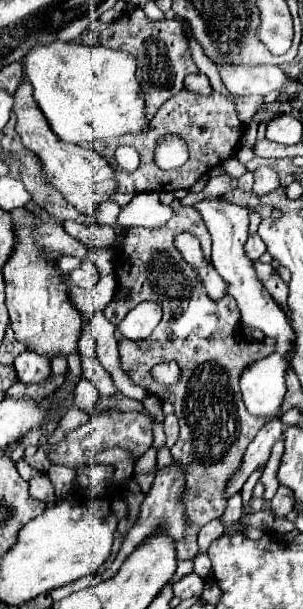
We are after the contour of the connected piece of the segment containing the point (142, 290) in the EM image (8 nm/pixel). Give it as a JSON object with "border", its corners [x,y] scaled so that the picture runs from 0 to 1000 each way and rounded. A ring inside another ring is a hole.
{"border":[[[574,327],[561,340],[574,353],[548,369],[515,376],[429,373],[416,379],[409,402],[389,412],[383,461],[389,481],[422,481],[422,491],[370,491],[350,501],[343,517],[370,534],[389,534],[403,521],[429,507],[442,507],[462,494],[495,491],[521,494],[541,504],[535,530],[508,540],[508,547],[488,557],[422,560],[409,553],[389,553],[389,544],[383,557],[396,557],[389,576],[396,576],[396,603],[409,606],[409,612],[482,645],[521,652],[528,658],[561,655],[581,668],[581,685],[594,688],[594,714],[581,731],[568,734],[568,750],[587,760],[607,750],[601,760],[601,767],[614,770],[607,829],[640,862],[627,875],[614,875],[614,888],[581,892],[581,908],[587,918],[634,918],[653,908],[653,895],[640,895],[653,875],[640,872],[653,872],[667,862],[693,859],[700,852],[739,842],[752,829],[752,819],[739,816],[746,796],[792,770],[812,734],[871,698],[871,688],[832,685],[805,668],[785,632],[792,609],[812,599],[865,589],[878,580],[891,580],[898,570],[878,563],[799,557],[799,550],[785,547],[792,534],[772,534],[772,527],[713,517],[719,498],[686,491],[673,468],[653,455],[653,445],[607,429],[601,415],[574,402],[574,389],[587,383],[634,383],[660,396],[680,429],[693,429],[693,406],[700,406],[693,383],[640,340],[601,337],[587,327]],[[587,504],[601,507],[601,514],[574,521]],[[535,593],[581,593],[594,599],[601,626],[581,635],[541,639],[535,632],[495,622],[495,606]]]}

